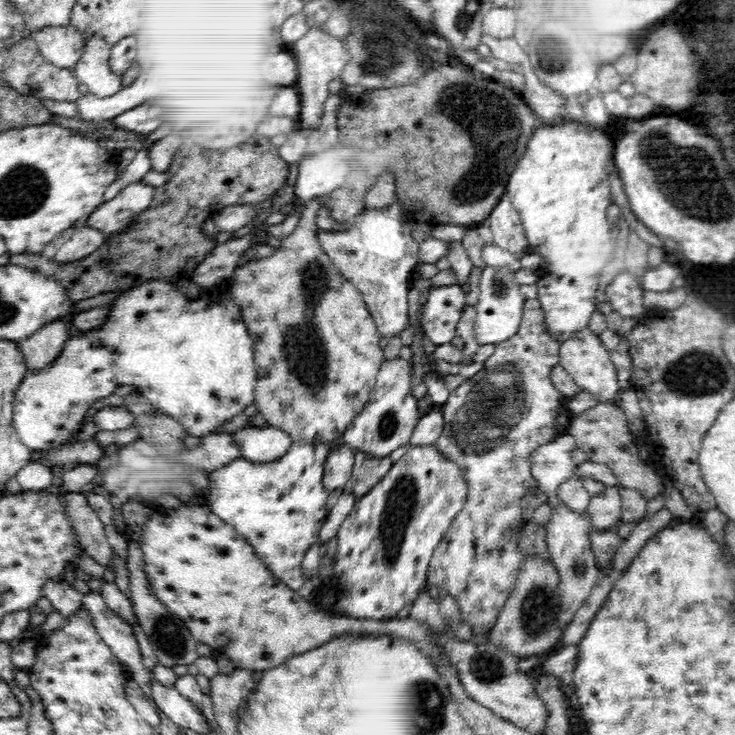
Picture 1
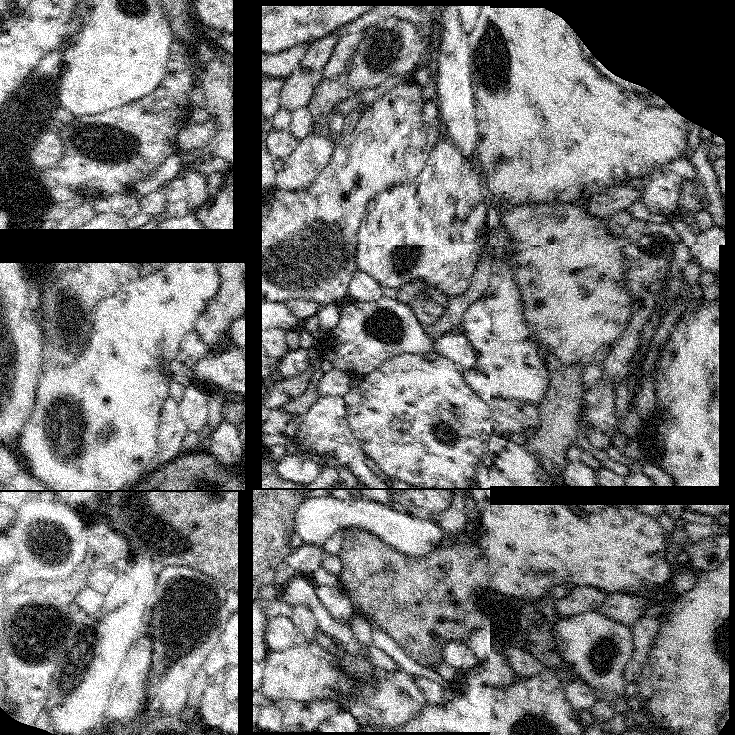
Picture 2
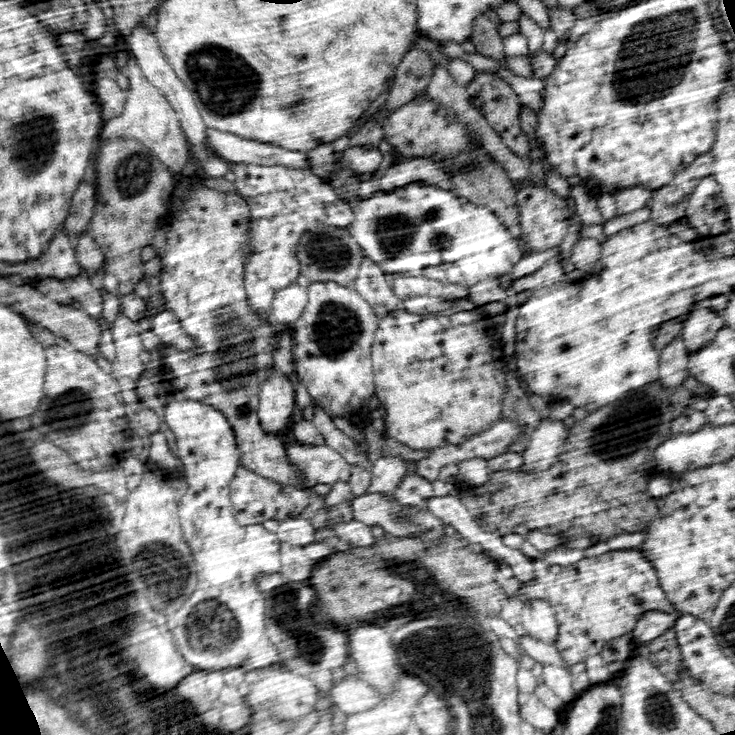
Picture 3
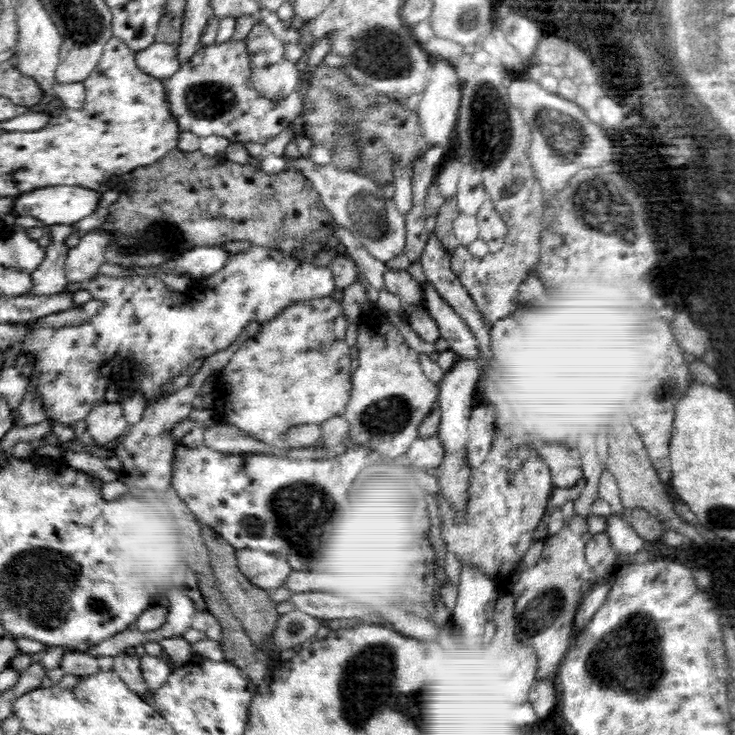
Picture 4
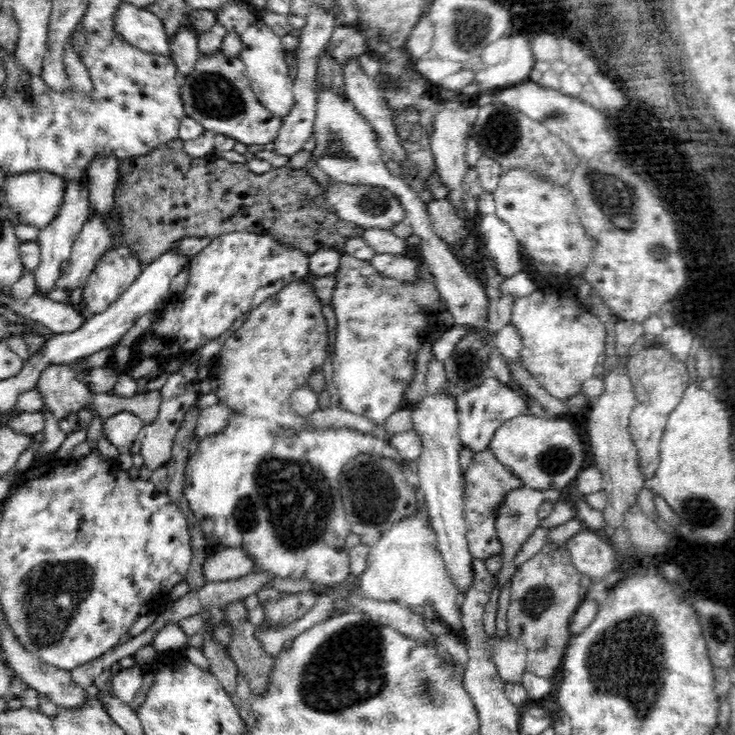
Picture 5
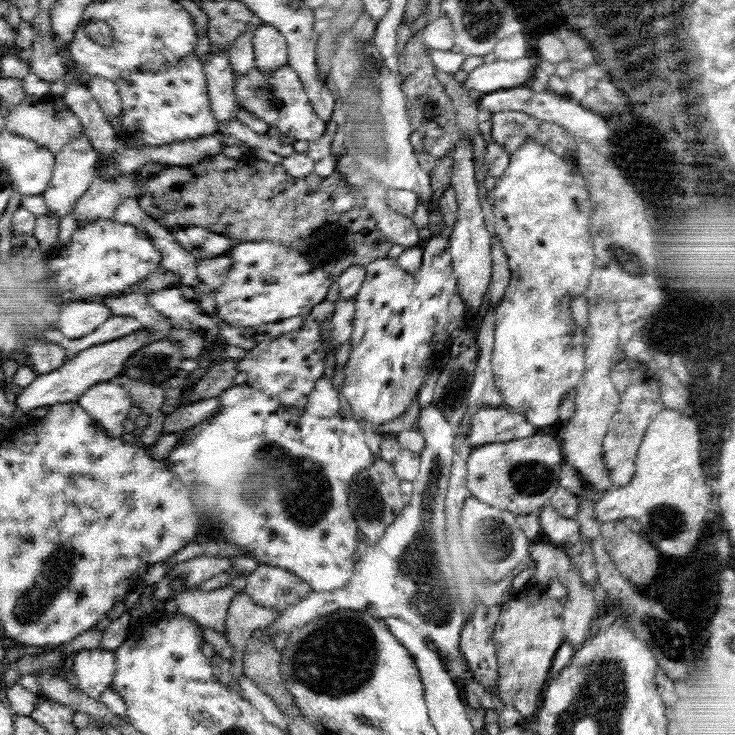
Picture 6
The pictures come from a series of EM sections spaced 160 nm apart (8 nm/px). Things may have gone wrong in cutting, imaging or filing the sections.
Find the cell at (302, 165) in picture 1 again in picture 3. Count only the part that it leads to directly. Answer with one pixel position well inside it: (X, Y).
(544, 447)

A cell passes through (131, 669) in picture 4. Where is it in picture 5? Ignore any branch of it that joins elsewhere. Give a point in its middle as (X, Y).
(120, 713)

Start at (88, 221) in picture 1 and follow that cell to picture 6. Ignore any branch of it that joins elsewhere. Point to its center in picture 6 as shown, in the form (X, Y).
(30, 168)

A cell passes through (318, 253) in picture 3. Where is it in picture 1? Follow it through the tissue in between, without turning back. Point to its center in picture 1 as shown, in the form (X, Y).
(364, 477)

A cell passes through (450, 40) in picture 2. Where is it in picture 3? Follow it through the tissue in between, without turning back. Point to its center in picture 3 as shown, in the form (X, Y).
(232, 149)

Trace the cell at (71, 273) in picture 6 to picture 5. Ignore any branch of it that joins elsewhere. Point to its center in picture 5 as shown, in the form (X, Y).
(112, 277)

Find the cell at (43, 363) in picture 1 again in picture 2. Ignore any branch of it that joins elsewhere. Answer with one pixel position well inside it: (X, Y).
(582, 599)

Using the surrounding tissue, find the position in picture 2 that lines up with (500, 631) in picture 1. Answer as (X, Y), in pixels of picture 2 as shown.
(417, 52)

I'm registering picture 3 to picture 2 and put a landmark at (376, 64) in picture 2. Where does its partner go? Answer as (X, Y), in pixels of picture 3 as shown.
(137, 187)

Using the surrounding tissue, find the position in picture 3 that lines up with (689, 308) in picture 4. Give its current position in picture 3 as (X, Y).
(71, 485)

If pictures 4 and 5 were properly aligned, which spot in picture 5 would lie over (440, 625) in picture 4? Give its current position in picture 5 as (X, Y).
(430, 606)

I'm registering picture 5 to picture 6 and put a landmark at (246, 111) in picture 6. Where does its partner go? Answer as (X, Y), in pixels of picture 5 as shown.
(209, 115)

